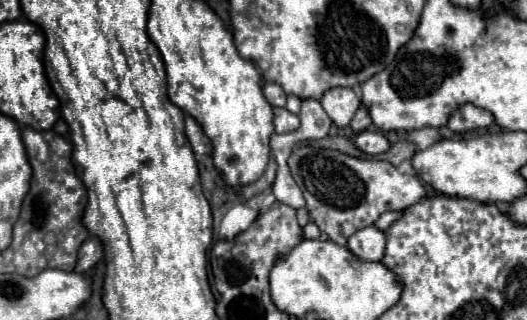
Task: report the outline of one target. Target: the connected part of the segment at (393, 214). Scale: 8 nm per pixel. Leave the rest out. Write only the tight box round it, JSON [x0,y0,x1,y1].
[375,211,403,231]

